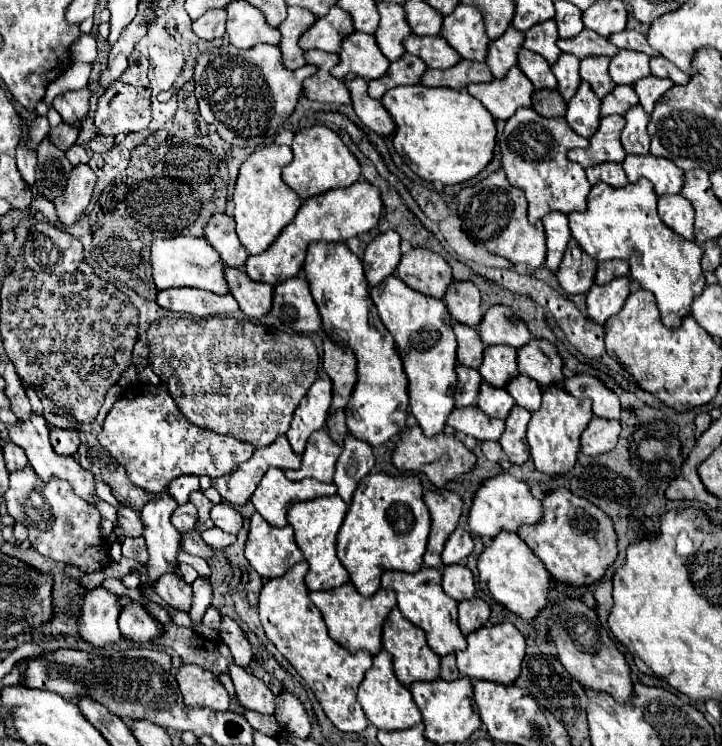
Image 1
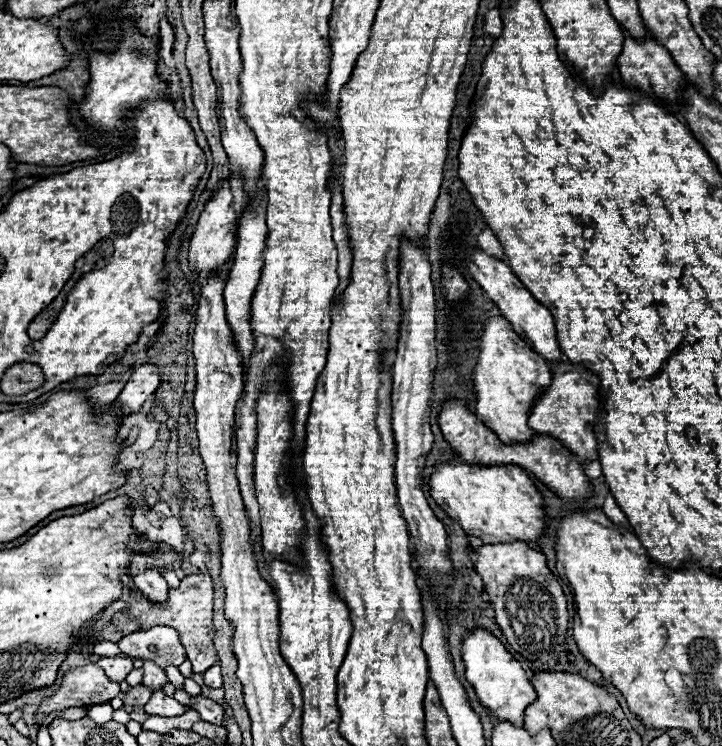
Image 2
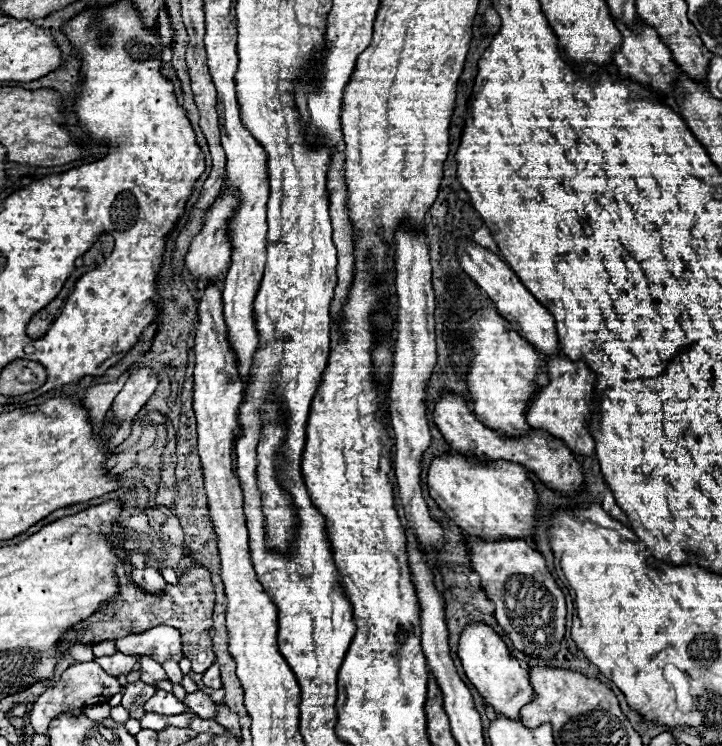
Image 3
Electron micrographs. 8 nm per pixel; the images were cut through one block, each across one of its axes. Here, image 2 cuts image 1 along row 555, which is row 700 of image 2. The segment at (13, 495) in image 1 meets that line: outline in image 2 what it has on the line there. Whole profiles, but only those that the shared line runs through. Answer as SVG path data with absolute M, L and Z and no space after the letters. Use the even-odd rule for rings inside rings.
M84 664L74 670L68 670L58 684L58 688L52 692L52 696L46 696L36 714L36 726L44 728L46 718L52 712L62 712L66 708L84 708L94 704L104 704L120 694L120 684L110 680L102 668L96 664Z

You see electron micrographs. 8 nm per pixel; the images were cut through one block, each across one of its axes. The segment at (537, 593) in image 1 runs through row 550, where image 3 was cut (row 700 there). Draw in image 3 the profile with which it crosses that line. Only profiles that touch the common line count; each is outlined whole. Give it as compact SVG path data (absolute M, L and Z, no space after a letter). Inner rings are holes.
M470 624L464 628L460 636L458 656L464 664L466 678L476 686L478 694L484 698L488 706L494 708L496 714L512 716L512 720L520 720L520 706L532 700L534 690L528 680L528 672L518 664L518 660L510 654L504 640L486 624Z

